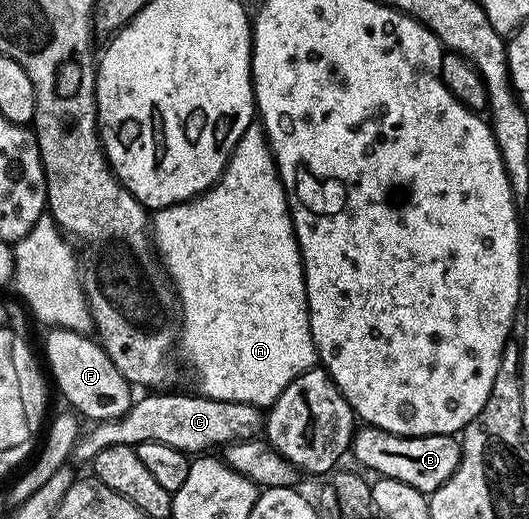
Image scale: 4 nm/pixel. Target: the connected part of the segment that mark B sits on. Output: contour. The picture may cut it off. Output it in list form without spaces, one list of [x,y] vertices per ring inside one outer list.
[[[363,424],[356,429],[351,439],[350,453],[355,454],[356,460],[364,466],[364,471],[376,470],[376,475],[396,478],[430,496],[453,476],[453,472],[457,472],[463,448],[460,439],[453,434],[403,438],[400,434],[390,434],[375,426]]]

